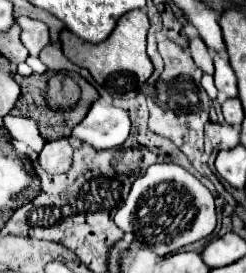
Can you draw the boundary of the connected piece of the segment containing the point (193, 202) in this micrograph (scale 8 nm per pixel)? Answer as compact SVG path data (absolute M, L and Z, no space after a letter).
M159 163L135 179L125 203L115 213L115 223L121 231L133 233L139 243L159 257L165 257L211 235L217 225L217 215L213 195L199 179L175 163Z

